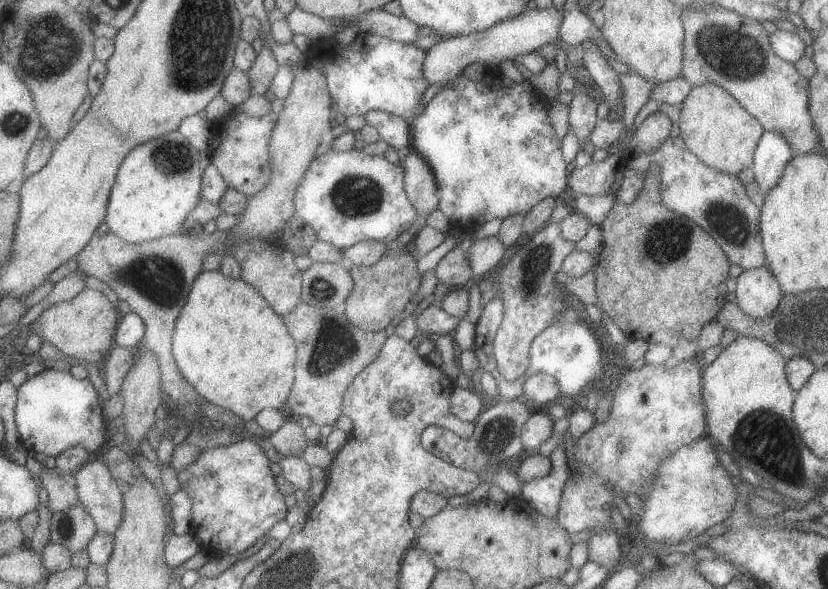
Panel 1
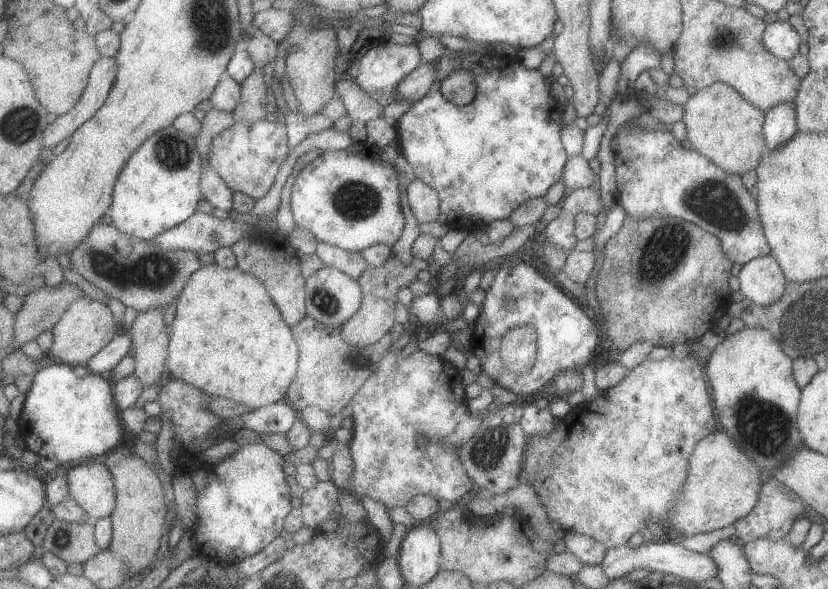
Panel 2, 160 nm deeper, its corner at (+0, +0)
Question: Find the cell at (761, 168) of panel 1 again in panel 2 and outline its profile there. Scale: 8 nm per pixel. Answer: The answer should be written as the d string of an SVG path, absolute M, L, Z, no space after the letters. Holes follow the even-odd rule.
M783 101L766 110L762 131L766 152L791 139L798 132L794 104L791 101Z

